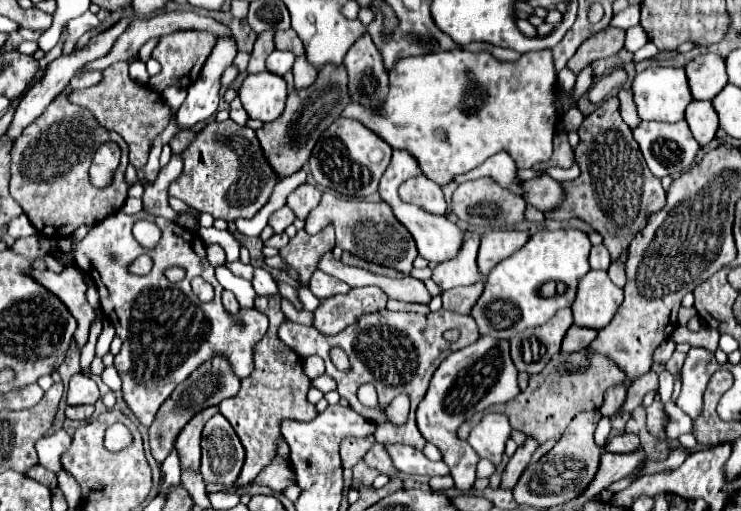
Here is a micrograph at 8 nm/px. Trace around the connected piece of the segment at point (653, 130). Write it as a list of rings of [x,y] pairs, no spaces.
[[[643,121],[637,129],[633,129],[633,135],[641,147],[641,153],[655,177],[665,177],[665,175],[681,175],[689,171],[693,165],[697,153],[701,151],[701,145],[691,137],[689,125],[685,121],[679,123],[657,123],[657,121]]]

